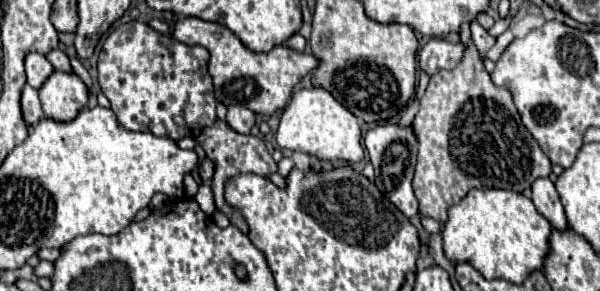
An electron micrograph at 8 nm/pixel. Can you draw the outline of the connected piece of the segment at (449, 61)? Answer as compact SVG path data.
M430 39L418 53L420 71L432 77L442 69L454 69L462 59L462 53L464 53L462 43L452 45L444 39Z

